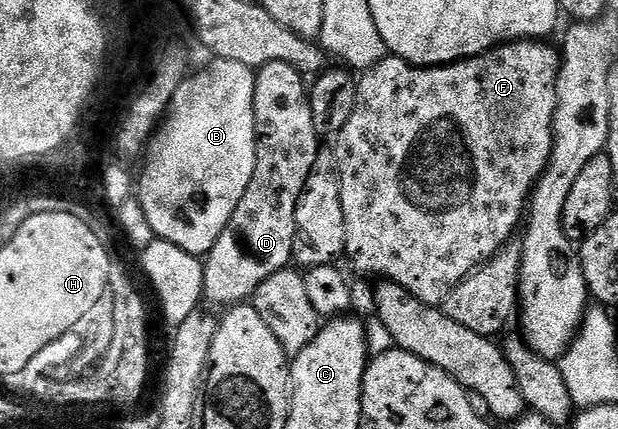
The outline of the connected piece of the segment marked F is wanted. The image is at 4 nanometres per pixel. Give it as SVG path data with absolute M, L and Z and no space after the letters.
M544 40L506 42L479 54L476 58L462 58L446 66L417 68L401 58L385 56L359 75L356 84L356 103L346 128L335 135L335 177L340 184L340 203L344 217L344 254L360 274L373 274L373 279L398 284L427 306L439 307L450 292L467 274L483 266L503 246L509 245L512 233L521 225L536 183L548 167L552 155L552 117L556 111L556 73L560 70L560 55Z

